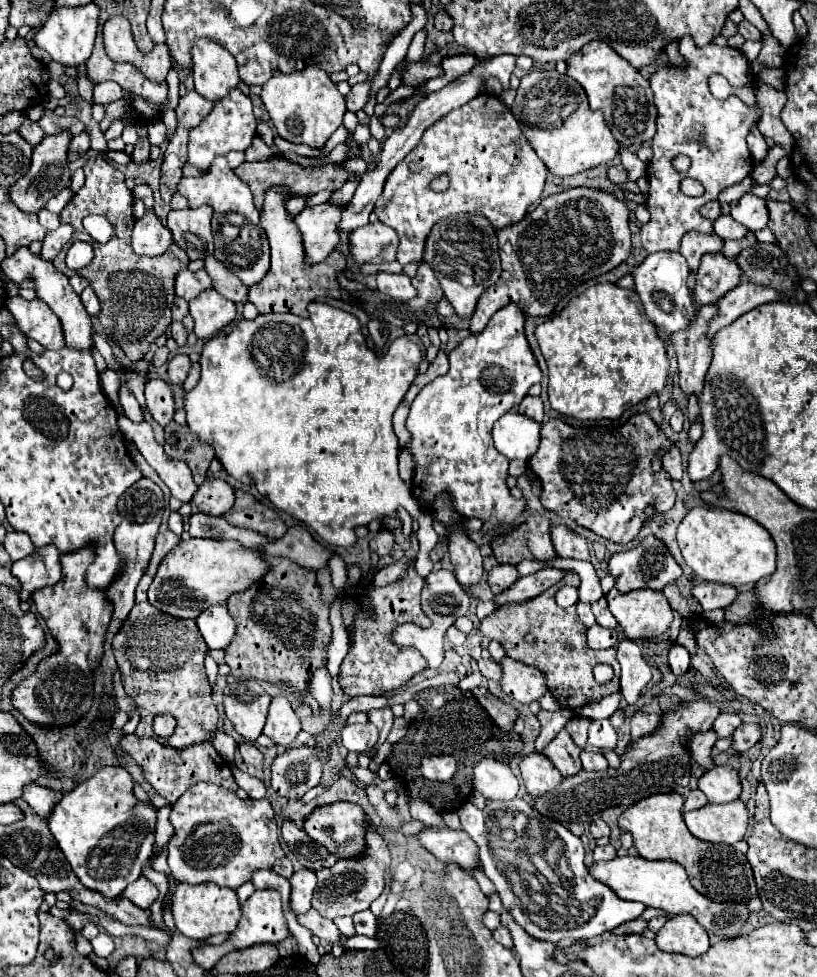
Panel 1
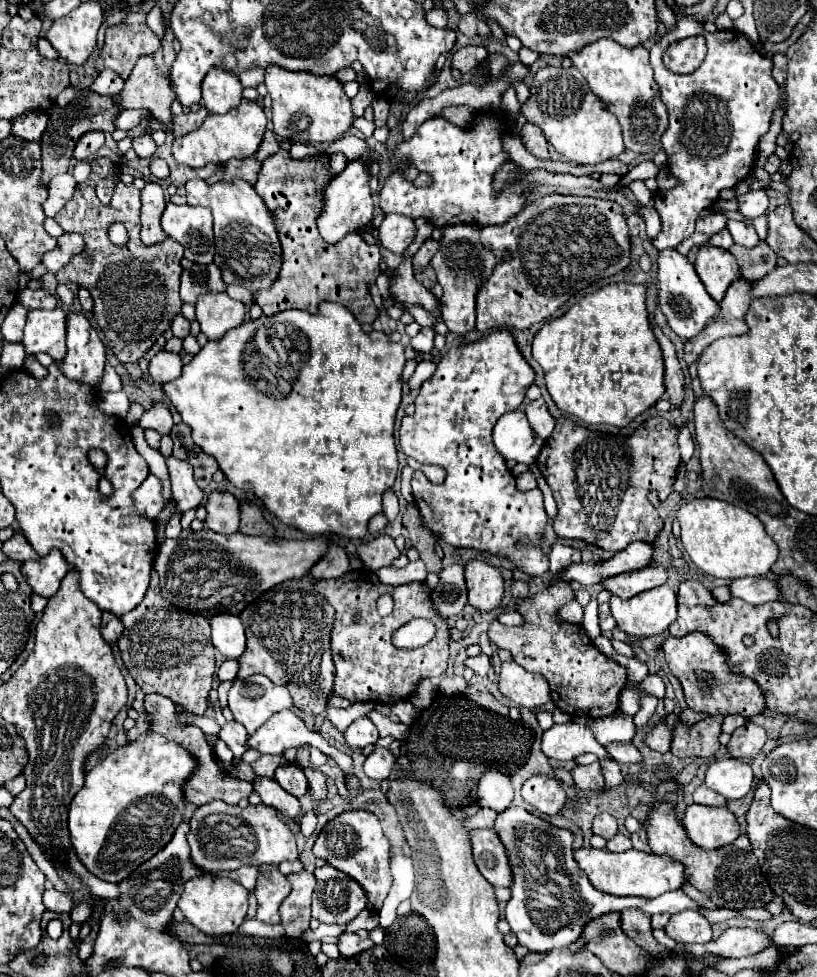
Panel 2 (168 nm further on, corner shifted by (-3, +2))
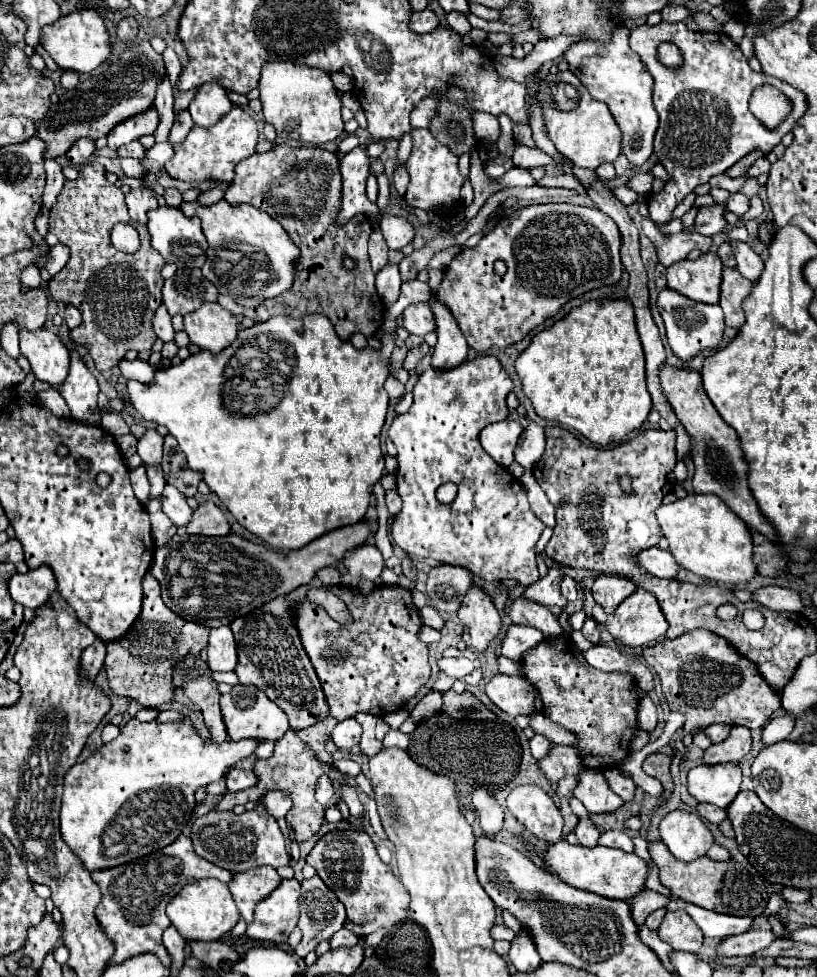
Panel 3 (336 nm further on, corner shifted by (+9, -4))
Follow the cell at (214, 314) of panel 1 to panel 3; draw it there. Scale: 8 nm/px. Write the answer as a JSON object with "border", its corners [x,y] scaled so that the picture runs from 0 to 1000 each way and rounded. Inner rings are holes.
{"border":[[[251,309],[226,323],[226,340],[246,358],[271,360],[290,346],[293,330],[268,309]]]}

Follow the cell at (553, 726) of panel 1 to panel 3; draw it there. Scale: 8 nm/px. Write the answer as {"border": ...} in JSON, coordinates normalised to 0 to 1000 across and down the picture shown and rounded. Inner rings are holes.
{"border":[[[699,816],[696,819],[698,826],[704,834],[707,835],[709,843],[704,847],[704,854],[709,858],[709,862],[718,868],[726,868],[731,866],[731,860],[736,856],[736,852],[731,850],[728,843],[723,843],[721,839],[721,832],[716,826],[712,826],[711,820],[706,819],[704,816]]]}

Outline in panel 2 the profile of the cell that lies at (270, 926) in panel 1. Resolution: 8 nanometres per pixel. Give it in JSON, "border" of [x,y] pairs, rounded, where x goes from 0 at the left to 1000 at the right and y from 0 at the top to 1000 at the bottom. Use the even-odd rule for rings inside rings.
{"border":[[[319,884],[315,907],[310,909],[310,915],[317,925],[317,942],[327,946],[341,946],[341,925],[349,921],[354,913],[356,905],[341,893],[341,888],[337,884]]]}

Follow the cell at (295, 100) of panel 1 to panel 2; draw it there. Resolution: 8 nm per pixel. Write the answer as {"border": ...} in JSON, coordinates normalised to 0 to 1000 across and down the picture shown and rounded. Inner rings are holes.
{"border":[[[341,68],[324,72],[324,88],[334,100],[334,135],[354,145],[410,145],[432,127],[430,102],[420,94],[420,86],[410,78],[386,78],[381,74],[356,74]]]}

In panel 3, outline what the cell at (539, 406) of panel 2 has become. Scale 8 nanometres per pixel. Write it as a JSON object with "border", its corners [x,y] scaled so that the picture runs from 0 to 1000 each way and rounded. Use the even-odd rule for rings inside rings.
{"border":[[[645,430],[645,438],[640,440],[633,461],[630,461],[630,471],[640,479],[650,479],[662,469],[665,461],[667,461],[665,438],[660,434],[655,434],[652,430]]]}

